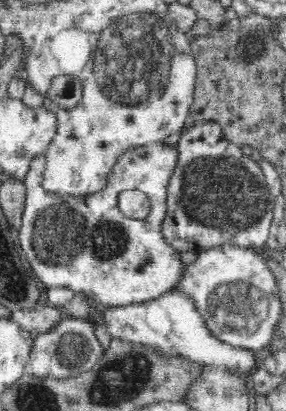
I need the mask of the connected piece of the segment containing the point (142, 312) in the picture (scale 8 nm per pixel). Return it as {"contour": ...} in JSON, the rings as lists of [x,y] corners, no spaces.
{"contour":[[[169,291],[159,298],[134,306],[124,306],[124,308],[108,307],[103,317],[104,319],[101,321],[107,325],[108,332],[112,338],[141,342],[144,345],[150,345],[152,349],[156,349],[156,351],[160,351],[164,355],[178,355],[178,357],[194,361],[194,363],[198,363],[202,367],[222,367],[226,371],[246,374],[242,376],[247,376],[257,366],[254,351],[235,348],[234,346],[226,345],[218,338],[212,337],[212,334],[206,329],[202,316],[196,311],[193,301],[182,292]]]}

